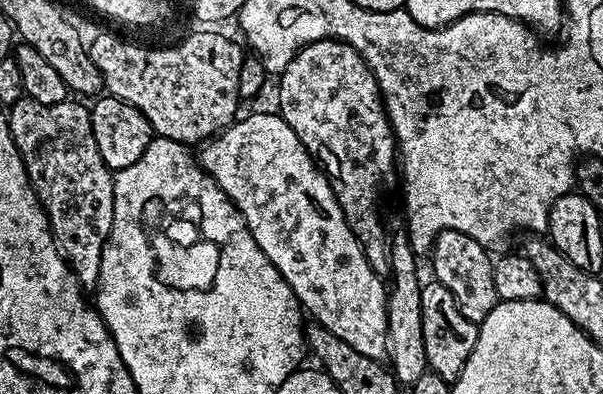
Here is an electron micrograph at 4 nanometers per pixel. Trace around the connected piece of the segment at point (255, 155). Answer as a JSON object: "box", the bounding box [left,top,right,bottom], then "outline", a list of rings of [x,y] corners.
{"box":[200,112,389,362],"outline":[[[280,112],[253,113],[250,117],[243,117],[234,120],[232,125],[200,146],[201,168],[215,179],[215,183],[219,183],[221,190],[229,197],[229,202],[243,215],[255,243],[259,243],[263,255],[267,255],[279,275],[283,275],[300,301],[302,310],[308,316],[310,313],[316,324],[331,331],[331,335],[355,347],[359,355],[384,362],[389,355],[387,285],[381,282],[384,281],[382,274],[373,270],[367,255],[355,239],[329,180],[307,147],[303,147],[299,135],[295,135],[295,131],[291,131],[289,124],[281,118]]]}

